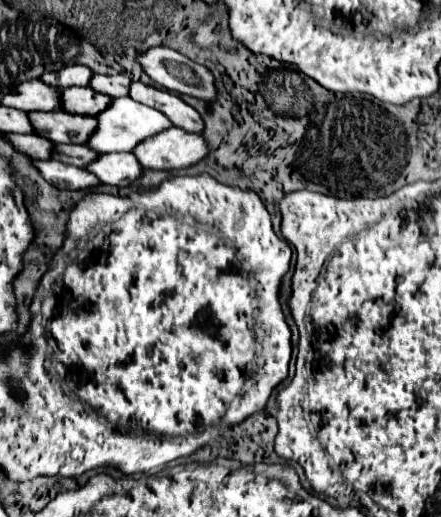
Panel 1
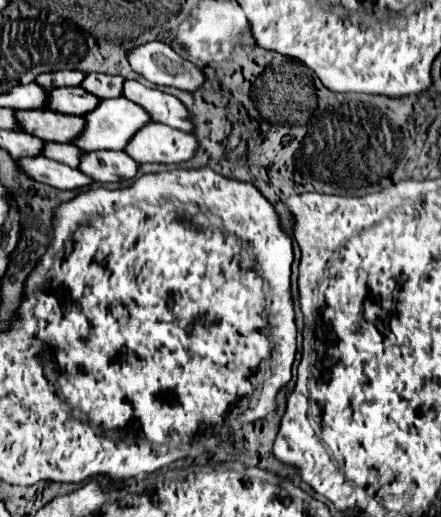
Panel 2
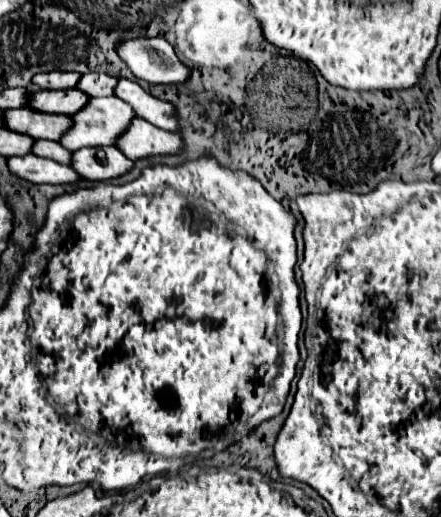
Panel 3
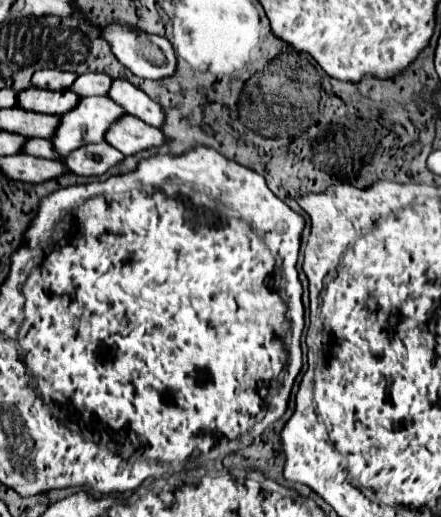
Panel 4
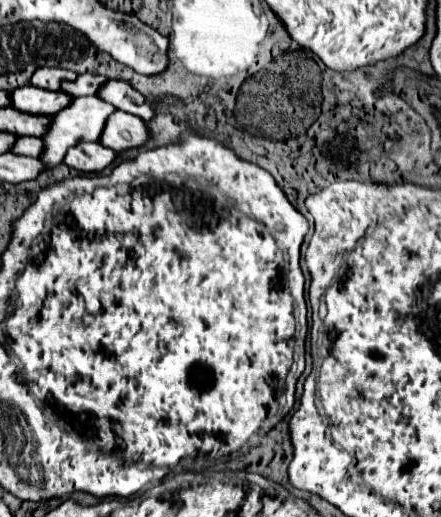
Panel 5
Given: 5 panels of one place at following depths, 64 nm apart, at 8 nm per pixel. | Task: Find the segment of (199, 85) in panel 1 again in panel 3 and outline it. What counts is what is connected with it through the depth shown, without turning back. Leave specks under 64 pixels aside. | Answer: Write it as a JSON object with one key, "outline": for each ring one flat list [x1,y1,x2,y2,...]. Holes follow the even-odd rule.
{"outline":[[138,38,118,44,120,58,136,78,150,84,182,84,190,80,190,68,178,60,164,38]]}

